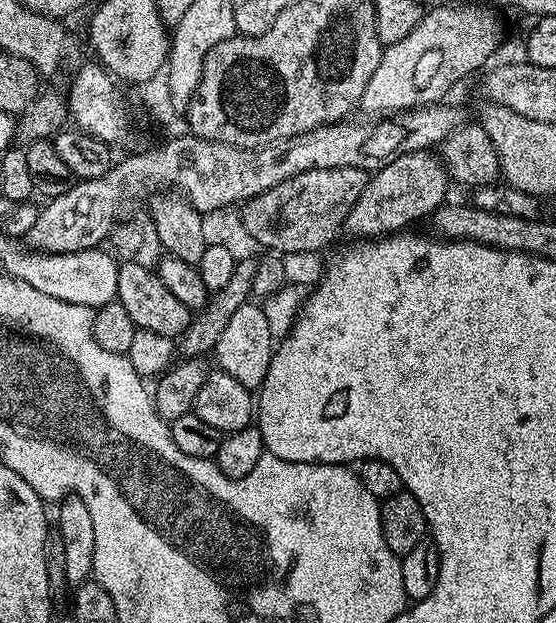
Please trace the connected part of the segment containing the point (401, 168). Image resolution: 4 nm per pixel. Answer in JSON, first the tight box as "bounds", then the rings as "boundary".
{"bounds":[344,151,451,239],"boundary":[[[422,151],[419,153],[404,153],[389,161],[382,169],[376,170],[365,184],[363,195],[359,195],[359,203],[351,207],[351,211],[345,220],[344,232],[350,233],[353,239],[380,239],[386,235],[392,235],[410,228],[412,221],[420,217],[428,218],[442,205],[446,204],[445,192],[451,186],[449,172],[436,152]]]}

